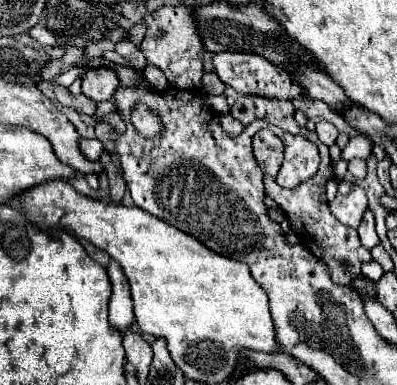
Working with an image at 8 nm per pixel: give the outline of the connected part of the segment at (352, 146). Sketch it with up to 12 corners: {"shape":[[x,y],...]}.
{"shape":[[356,133],[342,157],[368,159],[374,141],[366,133]]}

